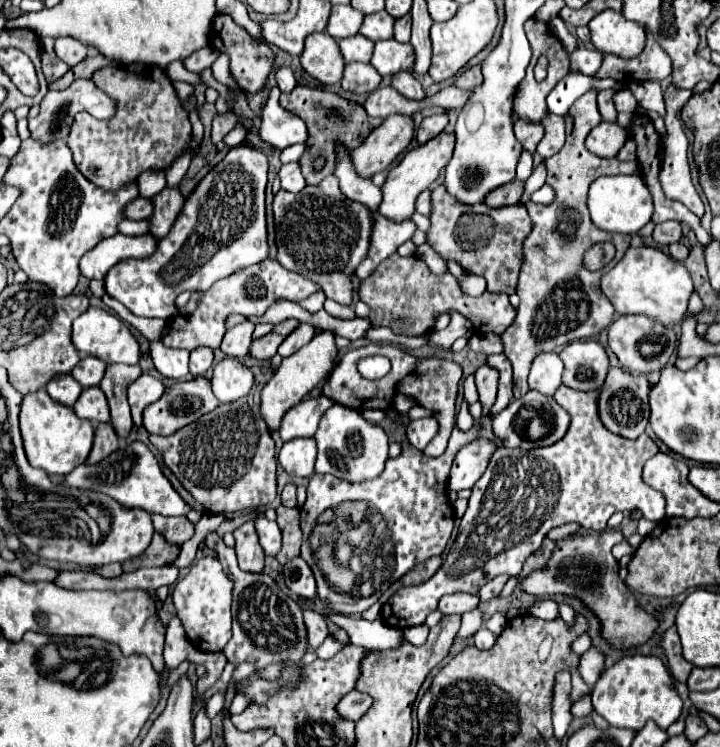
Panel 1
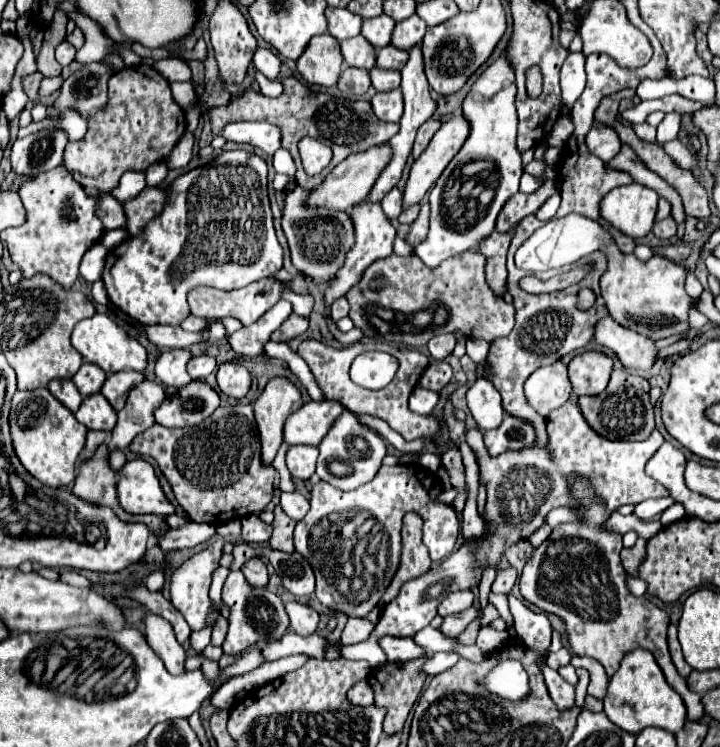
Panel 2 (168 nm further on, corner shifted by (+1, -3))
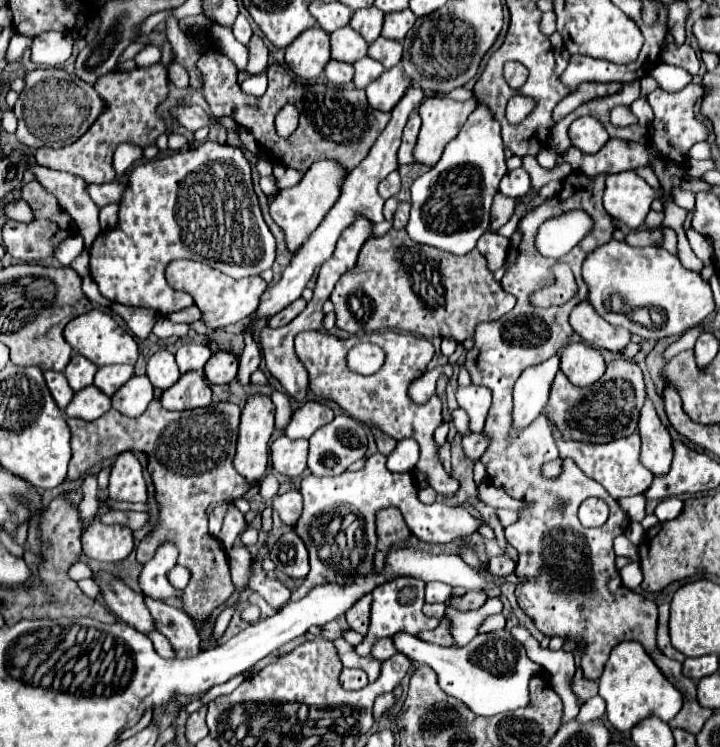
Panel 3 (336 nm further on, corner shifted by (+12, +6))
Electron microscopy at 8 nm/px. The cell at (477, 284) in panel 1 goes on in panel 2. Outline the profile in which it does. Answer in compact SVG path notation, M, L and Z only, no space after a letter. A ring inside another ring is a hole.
M505 48L501 56L475 80L465 96L463 116L471 126L471 134L429 194L431 228L427 240L415 248L415 254L429 268L437 268L443 260L463 250L475 250L477 244L495 228L495 218L503 208L503 202L519 192L523 162L515 144L515 94L515 66L511 64ZM487 188L493 190L493 198L489 202L479 202L479 196Z

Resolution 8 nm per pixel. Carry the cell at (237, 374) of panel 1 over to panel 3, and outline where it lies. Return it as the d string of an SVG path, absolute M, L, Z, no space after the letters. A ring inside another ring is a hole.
M228 351L212 353L212 357L204 367L204 375L208 383L214 383L214 385L224 385L234 381L236 371L238 371L238 357Z

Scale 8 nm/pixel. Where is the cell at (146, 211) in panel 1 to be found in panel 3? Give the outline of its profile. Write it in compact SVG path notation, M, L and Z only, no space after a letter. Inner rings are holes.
M28 165L28 171L34 175L34 179L44 185L48 193L52 193L62 209L68 211L68 215L74 219L80 235L84 237L86 247L92 247L92 241L100 233L100 223L98 223L98 207L96 203L88 197L86 183L80 181L76 175L60 173L46 169L42 165Z

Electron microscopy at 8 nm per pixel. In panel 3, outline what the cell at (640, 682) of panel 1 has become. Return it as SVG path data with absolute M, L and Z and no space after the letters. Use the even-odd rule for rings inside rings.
M624 641L612 649L600 677L600 697L606 701L608 721L618 731L630 731L638 721L650 715L670 721L682 709L682 693L660 673L644 647L636 641Z

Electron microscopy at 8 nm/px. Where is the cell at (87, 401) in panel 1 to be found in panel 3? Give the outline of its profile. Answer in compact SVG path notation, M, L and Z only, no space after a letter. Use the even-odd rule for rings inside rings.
M90 385L88 389L82 389L80 393L74 395L70 405L66 407L68 417L78 417L78 419L98 419L110 409L110 399L96 387Z

